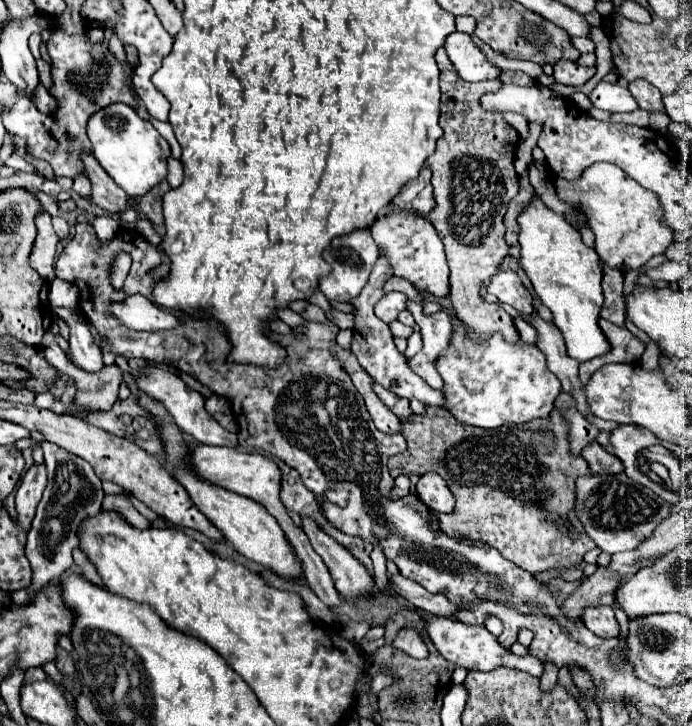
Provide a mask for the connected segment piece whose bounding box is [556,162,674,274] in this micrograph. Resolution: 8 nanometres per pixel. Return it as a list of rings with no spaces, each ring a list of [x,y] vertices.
[[[608,162],[592,164],[582,172],[576,182],[556,180],[558,198],[568,204],[578,204],[586,216],[588,224],[596,236],[596,252],[606,266],[626,274],[644,266],[652,256],[664,254],[672,244],[674,232],[660,222],[660,204],[658,198],[644,190],[638,182],[628,178],[618,166]]]

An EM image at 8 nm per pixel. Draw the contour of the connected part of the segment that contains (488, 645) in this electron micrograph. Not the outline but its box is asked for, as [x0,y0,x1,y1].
[426,616,542,676]

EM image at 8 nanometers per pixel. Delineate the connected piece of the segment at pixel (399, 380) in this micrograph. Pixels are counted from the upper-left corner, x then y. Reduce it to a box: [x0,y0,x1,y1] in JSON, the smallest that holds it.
[350,256,444,406]

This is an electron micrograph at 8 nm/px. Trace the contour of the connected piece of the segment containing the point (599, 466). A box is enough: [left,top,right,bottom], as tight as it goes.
[582,442,624,474]

